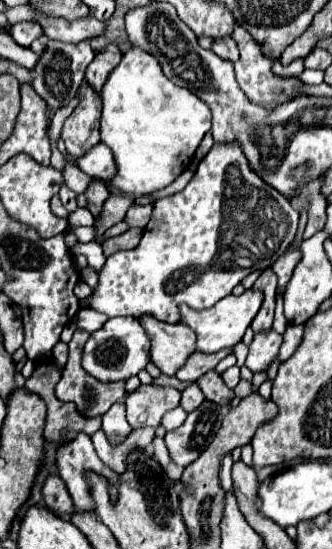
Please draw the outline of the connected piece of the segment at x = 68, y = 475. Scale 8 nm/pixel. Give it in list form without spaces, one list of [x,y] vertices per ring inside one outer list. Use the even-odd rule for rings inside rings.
[[[78,433],[72,441],[60,443],[56,447],[56,467],[58,475],[66,483],[76,509],[94,511],[94,501],[88,491],[88,481],[84,479],[84,471],[96,471],[104,475],[112,483],[112,497],[116,497],[118,473],[108,469],[96,455],[94,445],[86,433]]]

